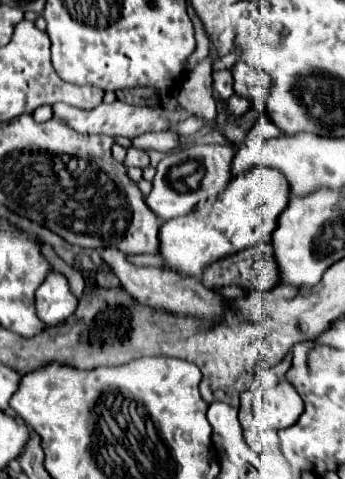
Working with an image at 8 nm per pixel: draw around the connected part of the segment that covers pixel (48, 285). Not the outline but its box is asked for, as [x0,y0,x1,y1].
[36,272,78,326]

